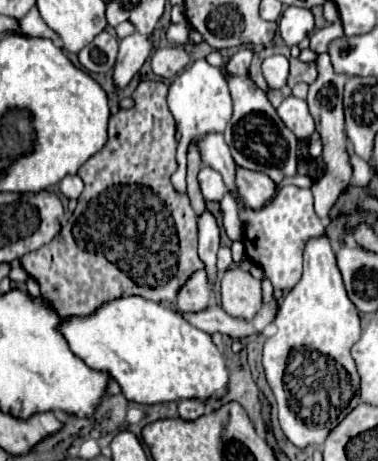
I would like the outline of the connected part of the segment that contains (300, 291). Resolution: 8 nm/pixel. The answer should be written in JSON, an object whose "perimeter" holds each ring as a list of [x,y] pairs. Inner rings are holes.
{"perimeter":[[[325,235],[319,239],[311,239],[307,243],[305,255],[303,255],[303,277],[295,285],[295,289],[291,289],[289,295],[285,295],[283,303],[279,305],[275,327],[277,327],[277,333],[265,341],[263,369],[265,369],[267,383],[273,389],[277,399],[279,399],[279,383],[283,381],[289,355],[299,347],[305,347],[309,351],[319,351],[321,355],[331,357],[341,367],[345,367],[345,371],[353,379],[355,389],[359,387],[359,375],[351,357],[351,347],[361,337],[359,311],[347,297],[335,253]]]}

